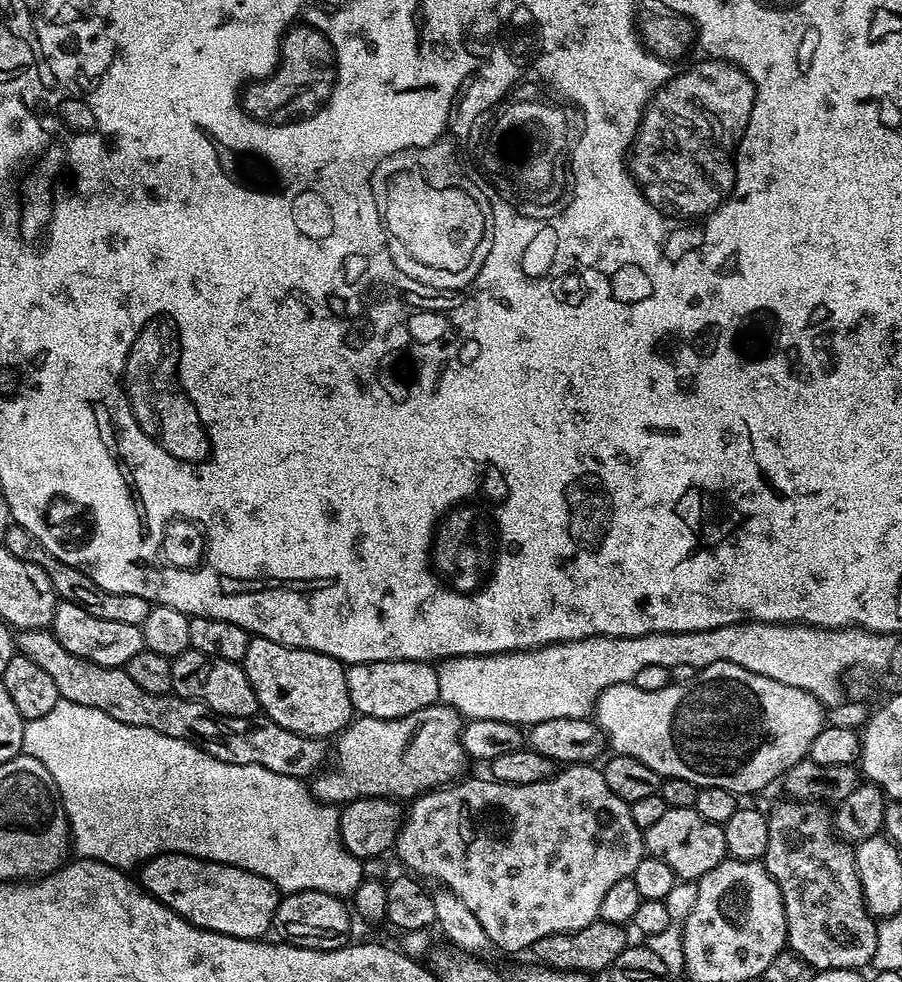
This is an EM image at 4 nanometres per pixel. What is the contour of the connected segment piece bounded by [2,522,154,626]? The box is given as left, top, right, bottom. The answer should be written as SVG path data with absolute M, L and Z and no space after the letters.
M15 522L10 523L6 534L2 537L2 547L10 554L14 554L14 558L22 558L26 562L34 562L34 566L42 566L42 570L46 570L50 578L50 586L54 586L57 597L66 602L74 602L74 606L82 606L82 610L94 614L94 618L107 618L110 622L126 622L129 626L143 626L146 614L150 614L150 610L154 607L146 598L138 598L138 594L114 594L110 590L102 590L102 586L86 578L86 574L82 574L79 568L66 566L66 562L54 558L54 554L50 554L50 550L46 550L46 546L38 542L38 538L31 536L23 526Z

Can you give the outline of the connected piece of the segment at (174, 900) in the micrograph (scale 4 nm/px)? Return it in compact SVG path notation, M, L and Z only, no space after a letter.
M164 852L161 856L153 856L151 860L143 861L139 866L138 883L145 892L149 892L155 900L174 910L195 928L205 928L218 934L247 940L261 939L265 935L264 931L272 928L276 907L282 899L282 893L275 882L262 878L262 874L254 874L250 870L219 864L213 860L199 860L197 856L187 856L181 852Z

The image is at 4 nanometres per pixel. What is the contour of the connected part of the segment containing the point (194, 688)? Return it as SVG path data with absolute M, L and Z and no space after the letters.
M189 650L172 660L172 692L187 700L201 700L223 716L246 718L260 712L260 703L243 667L237 661L210 658L201 652Z

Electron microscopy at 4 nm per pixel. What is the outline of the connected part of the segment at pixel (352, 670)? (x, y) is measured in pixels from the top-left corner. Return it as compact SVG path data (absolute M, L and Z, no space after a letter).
M426 660L362 662L347 665L344 673L352 711L361 716L397 720L406 714L423 712L426 706L437 703L440 698L436 668Z

